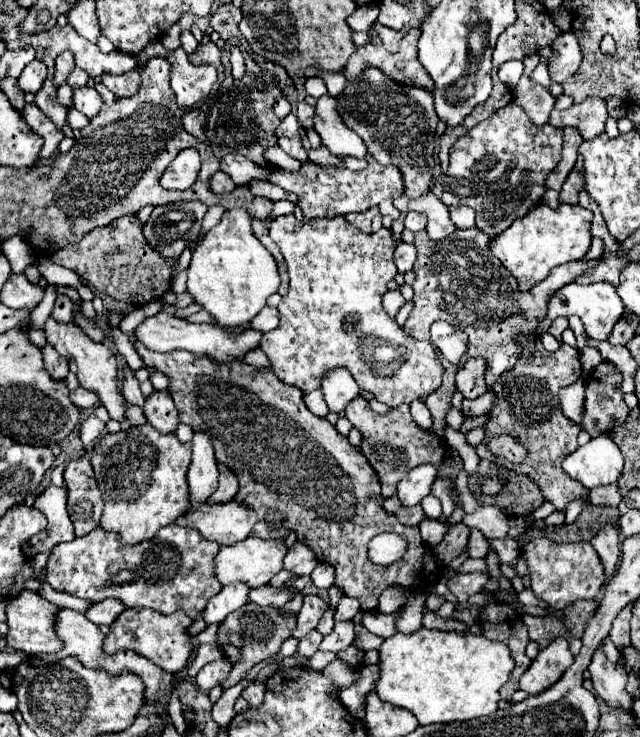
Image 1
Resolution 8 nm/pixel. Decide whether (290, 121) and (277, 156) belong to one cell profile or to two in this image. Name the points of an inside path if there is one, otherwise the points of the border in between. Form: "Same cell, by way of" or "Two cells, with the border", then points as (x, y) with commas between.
Two cells, with the border (278, 145), (289, 156), (292, 156), (293, 158), (299, 160), (299, 162), (302, 162), (302, 165)

